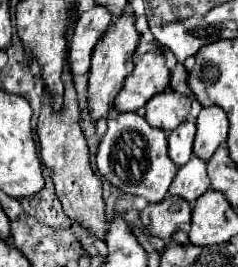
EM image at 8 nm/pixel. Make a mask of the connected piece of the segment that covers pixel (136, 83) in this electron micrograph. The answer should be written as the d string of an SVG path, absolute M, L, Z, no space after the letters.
M149 51L133 57L133 71L115 97L117 111L139 111L153 95L169 85L169 69L161 51Z

